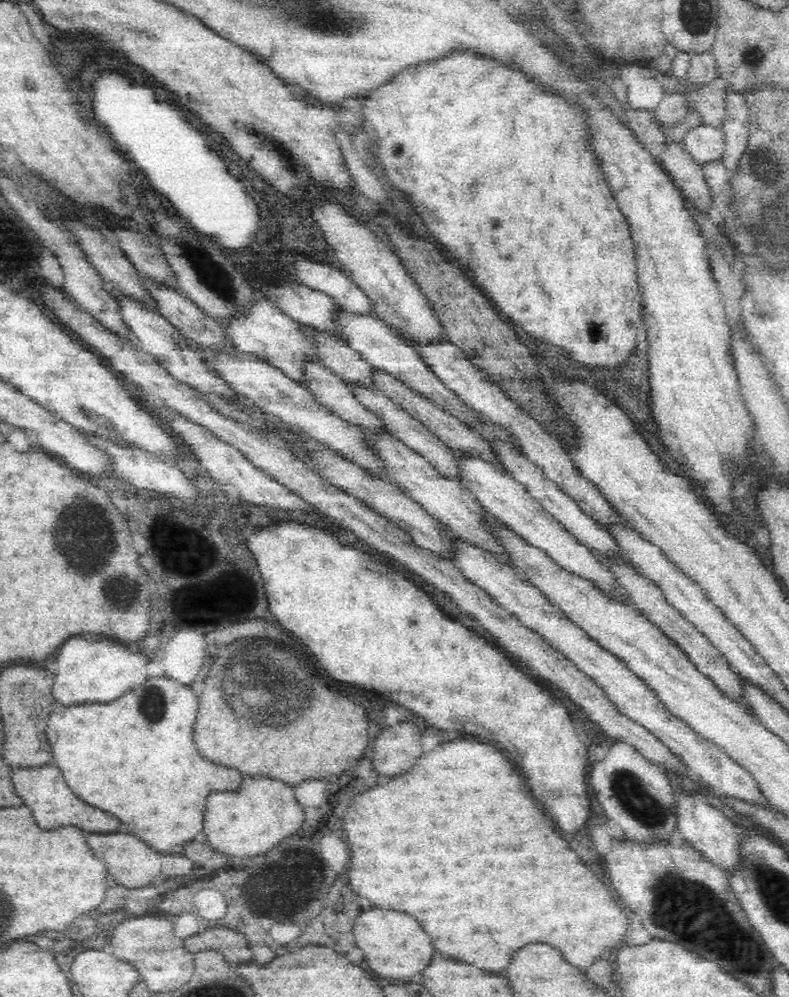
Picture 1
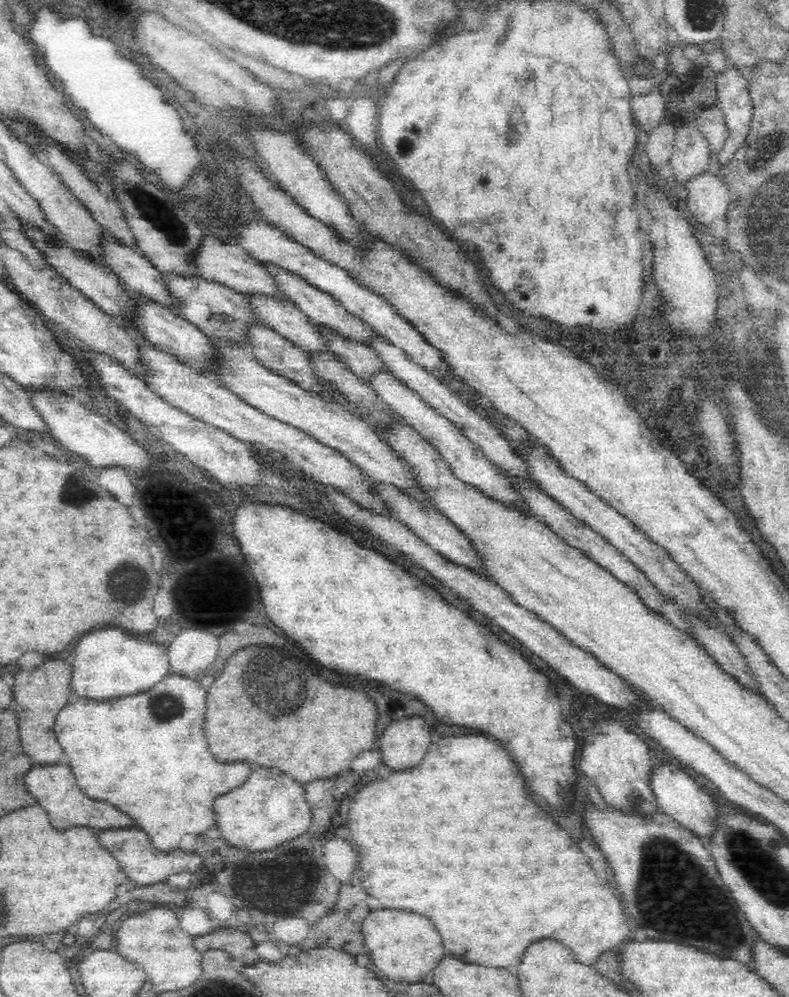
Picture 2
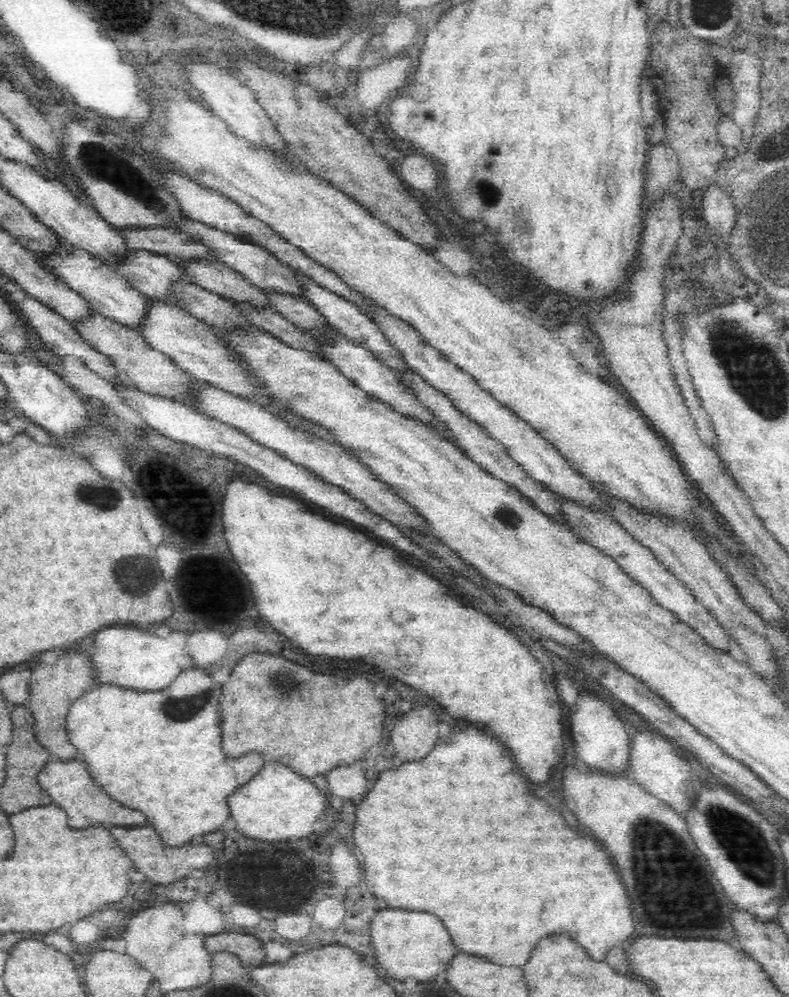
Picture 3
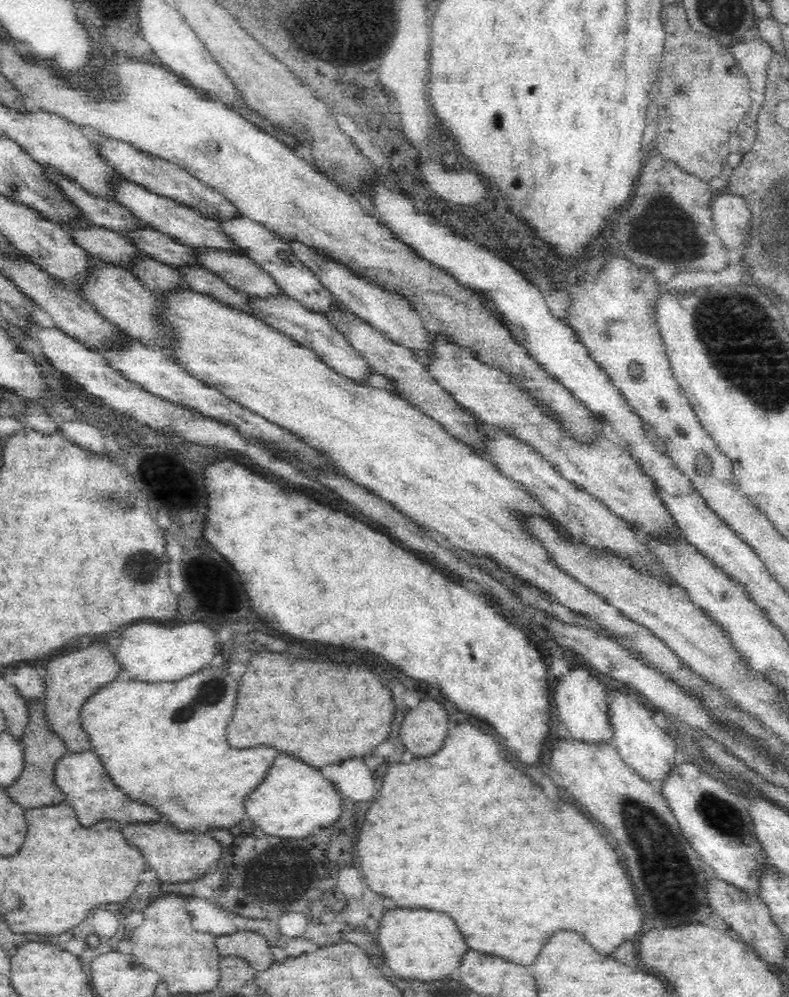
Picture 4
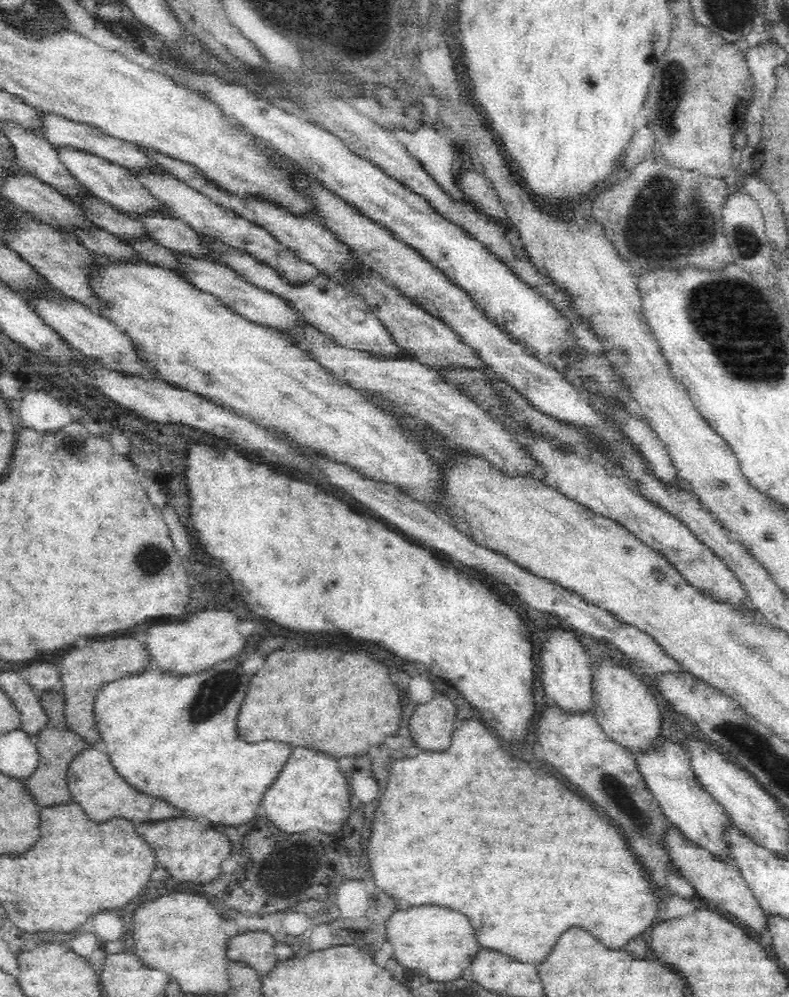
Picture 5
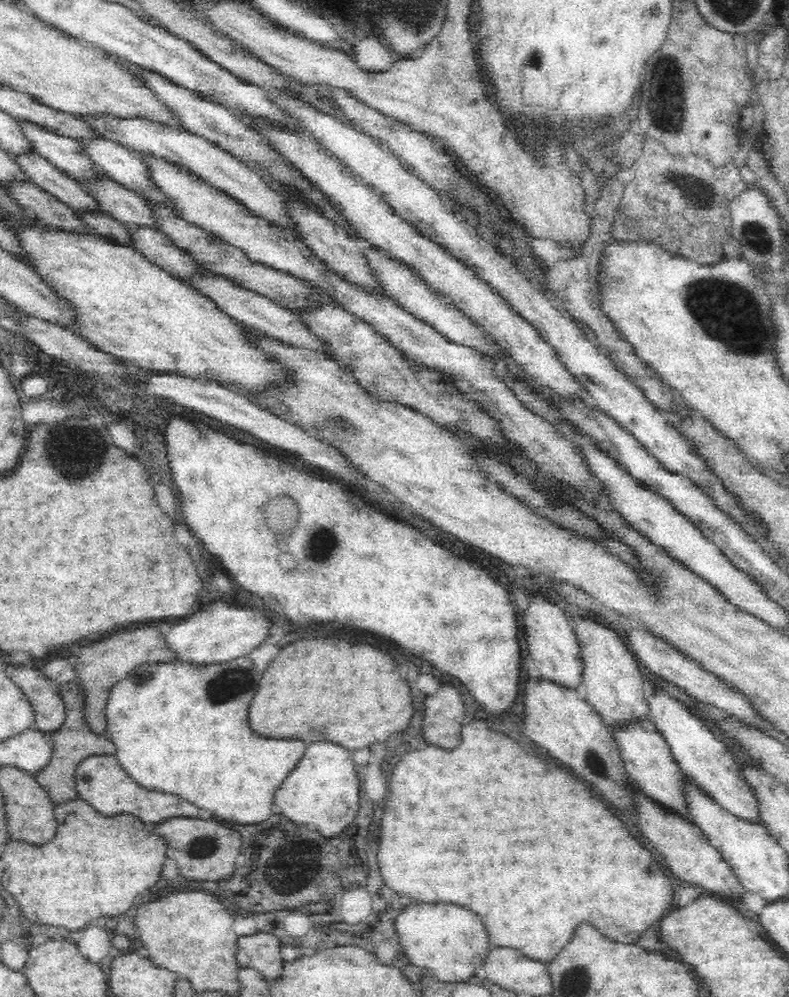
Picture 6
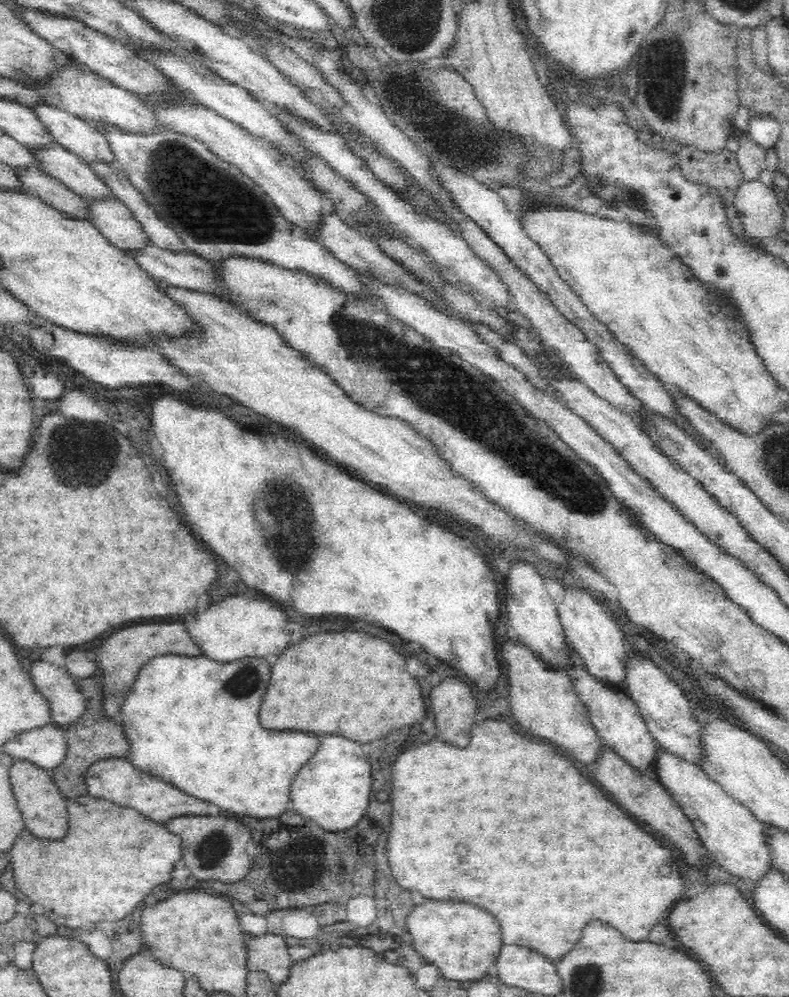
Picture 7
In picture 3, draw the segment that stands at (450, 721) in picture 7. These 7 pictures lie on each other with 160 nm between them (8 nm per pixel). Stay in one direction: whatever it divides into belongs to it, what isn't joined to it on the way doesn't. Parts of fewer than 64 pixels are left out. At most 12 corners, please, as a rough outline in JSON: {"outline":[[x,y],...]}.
{"outline":[[416,707],[384,745],[400,762],[424,758],[438,738],[436,716]]}

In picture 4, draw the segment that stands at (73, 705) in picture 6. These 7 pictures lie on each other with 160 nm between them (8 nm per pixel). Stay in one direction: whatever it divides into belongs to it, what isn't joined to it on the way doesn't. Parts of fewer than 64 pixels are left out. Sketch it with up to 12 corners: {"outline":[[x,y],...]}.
{"outline":[[40,700],[25,704],[18,738],[22,770],[2,787],[21,809],[54,806],[51,783],[65,748],[50,731]]}

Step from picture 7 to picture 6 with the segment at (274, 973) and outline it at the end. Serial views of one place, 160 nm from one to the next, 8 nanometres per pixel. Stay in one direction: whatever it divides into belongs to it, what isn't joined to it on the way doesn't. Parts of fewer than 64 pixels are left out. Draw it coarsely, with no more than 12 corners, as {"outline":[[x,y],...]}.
{"outline":[[270,932],[240,936],[238,967],[281,976],[282,944]]}

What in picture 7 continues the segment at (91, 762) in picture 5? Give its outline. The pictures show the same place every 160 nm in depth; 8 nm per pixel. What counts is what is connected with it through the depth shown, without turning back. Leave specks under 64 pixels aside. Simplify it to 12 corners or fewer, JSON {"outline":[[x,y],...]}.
{"outline":[[126,758],[88,765],[92,799],[164,823],[208,815],[206,803],[142,775]]}

